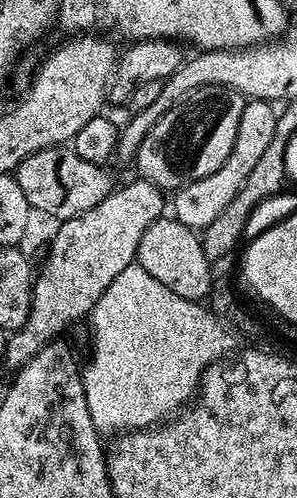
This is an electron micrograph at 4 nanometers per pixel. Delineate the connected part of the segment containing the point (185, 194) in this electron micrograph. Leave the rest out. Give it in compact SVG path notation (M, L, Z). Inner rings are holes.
M250 98L243 109L243 117L239 117L239 133L235 137L235 145L231 149L231 157L223 161L215 173L211 173L202 179L188 180L184 185L177 188L171 199L172 218L178 219L183 225L194 229L204 229L235 201L235 193L243 189L243 181L247 181L251 169L259 162L263 153L267 153L267 145L275 137L277 128L278 108L270 100ZM174 198L174 199L173 199Z

